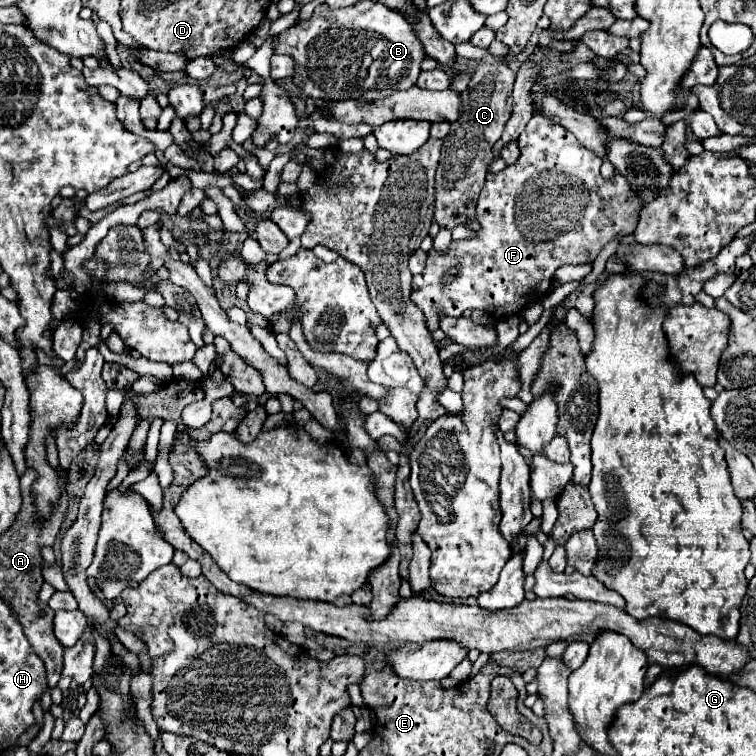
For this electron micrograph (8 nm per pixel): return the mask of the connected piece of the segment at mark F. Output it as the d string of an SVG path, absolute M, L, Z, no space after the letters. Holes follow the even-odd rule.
M533 113L525 131L519 135L521 157L515 165L509 165L501 173L489 173L487 183L479 195L477 213L481 229L473 241L453 241L447 253L431 249L427 253L427 265L423 273L413 277L411 299L419 303L419 309L427 315L427 327L439 329L439 311L461 317L465 309L483 309L495 317L509 317L531 303L537 303L551 291L553 275L557 267L565 263L593 263L599 251L615 237L631 235L639 221L639 199L631 195L627 179L615 175L613 179L601 179L599 167L603 163L593 151L585 149L573 133L553 123L541 113ZM449 269L457 269L453 283L445 283L443 277Z

